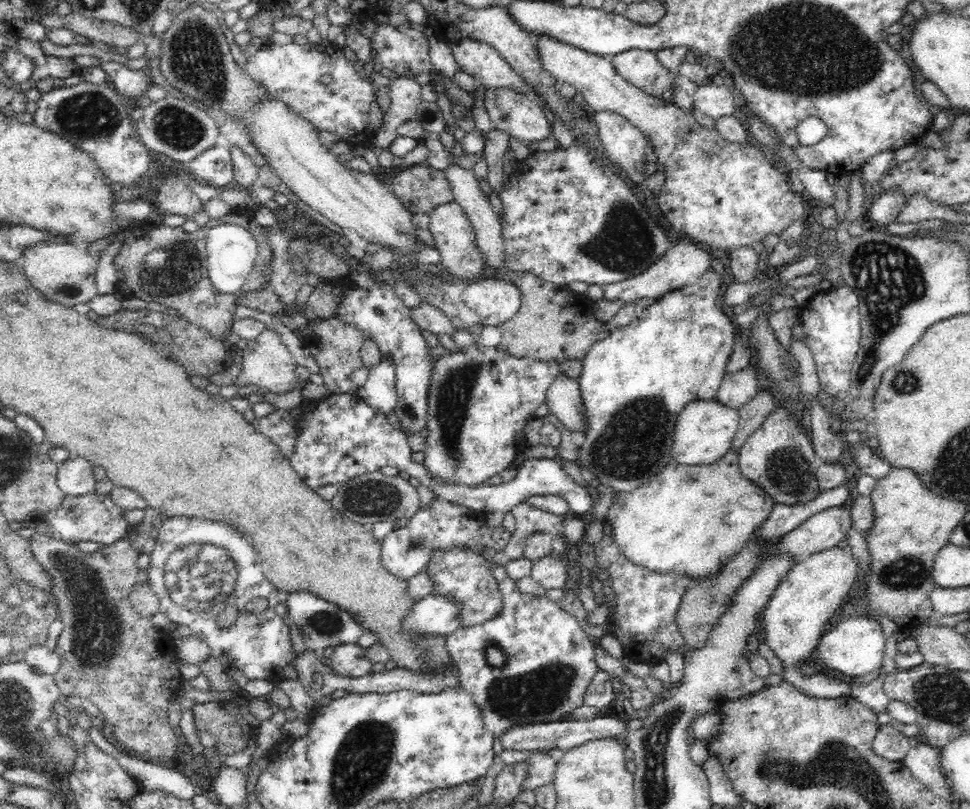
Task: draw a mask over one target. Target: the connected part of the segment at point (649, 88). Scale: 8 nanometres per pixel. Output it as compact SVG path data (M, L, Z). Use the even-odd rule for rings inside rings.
M632 49L611 58L615 72L634 88L650 96L673 102L673 80L676 73L666 70L652 50Z

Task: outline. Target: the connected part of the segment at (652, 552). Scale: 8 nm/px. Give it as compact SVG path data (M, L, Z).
M734 449L728 450L723 458L714 463L682 464L673 460L634 490L608 487L607 491L616 493L616 496L604 522L613 527L613 537L616 538L622 554L630 562L648 570L676 571L692 575L692 582L710 578L724 564L728 564L752 540L753 534L758 527L764 525L766 517L776 504L776 499L760 483L741 475L741 460L738 451Z

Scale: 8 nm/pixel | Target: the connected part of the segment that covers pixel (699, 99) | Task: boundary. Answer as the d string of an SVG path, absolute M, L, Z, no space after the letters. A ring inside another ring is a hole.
M710 81L699 85L694 100L695 108L713 120L739 114L737 100L732 95L731 88L725 85L716 86Z

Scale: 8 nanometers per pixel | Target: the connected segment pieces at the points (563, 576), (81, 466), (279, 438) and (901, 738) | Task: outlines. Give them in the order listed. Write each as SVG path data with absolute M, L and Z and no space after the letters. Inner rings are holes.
M556 554L532 562L532 578L545 590L563 589L568 580L566 564Z
M70 456L59 464L57 484L65 495L82 496L95 490L93 465L85 458Z
M299 406L291 410L276 408L268 416L255 417L250 422L256 431L266 435L272 442L277 443L281 453L290 460L291 450L295 438L293 419L298 416Z
M880 725L872 740L874 752L889 761L902 761L910 750L908 737L888 725Z

